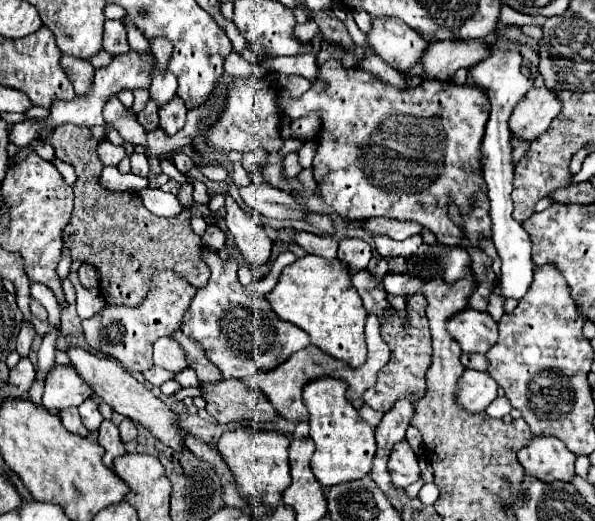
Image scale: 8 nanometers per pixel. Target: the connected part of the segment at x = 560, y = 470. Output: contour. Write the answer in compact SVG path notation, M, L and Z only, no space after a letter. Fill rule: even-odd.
M534 435L526 447L518 451L518 461L522 463L528 475L534 475L542 481L570 481L574 475L572 451L556 437Z

